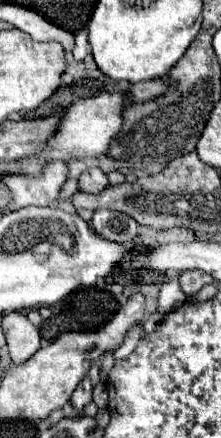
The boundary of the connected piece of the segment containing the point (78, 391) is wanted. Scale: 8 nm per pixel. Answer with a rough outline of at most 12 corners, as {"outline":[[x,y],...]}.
{"outline":[[85,378],[71,396],[77,412],[91,402],[93,384]]}

